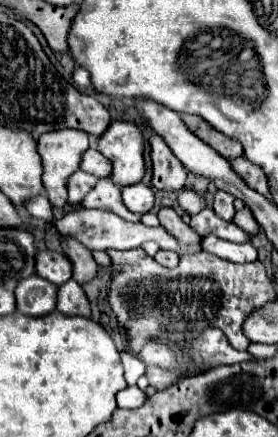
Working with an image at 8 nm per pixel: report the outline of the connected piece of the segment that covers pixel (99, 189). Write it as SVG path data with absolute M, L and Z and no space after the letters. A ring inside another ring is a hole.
M109 178L99 180L79 206L81 208L109 208L129 222L141 222L141 214L135 214L125 208L125 204L121 200L121 188L117 184L113 184Z

